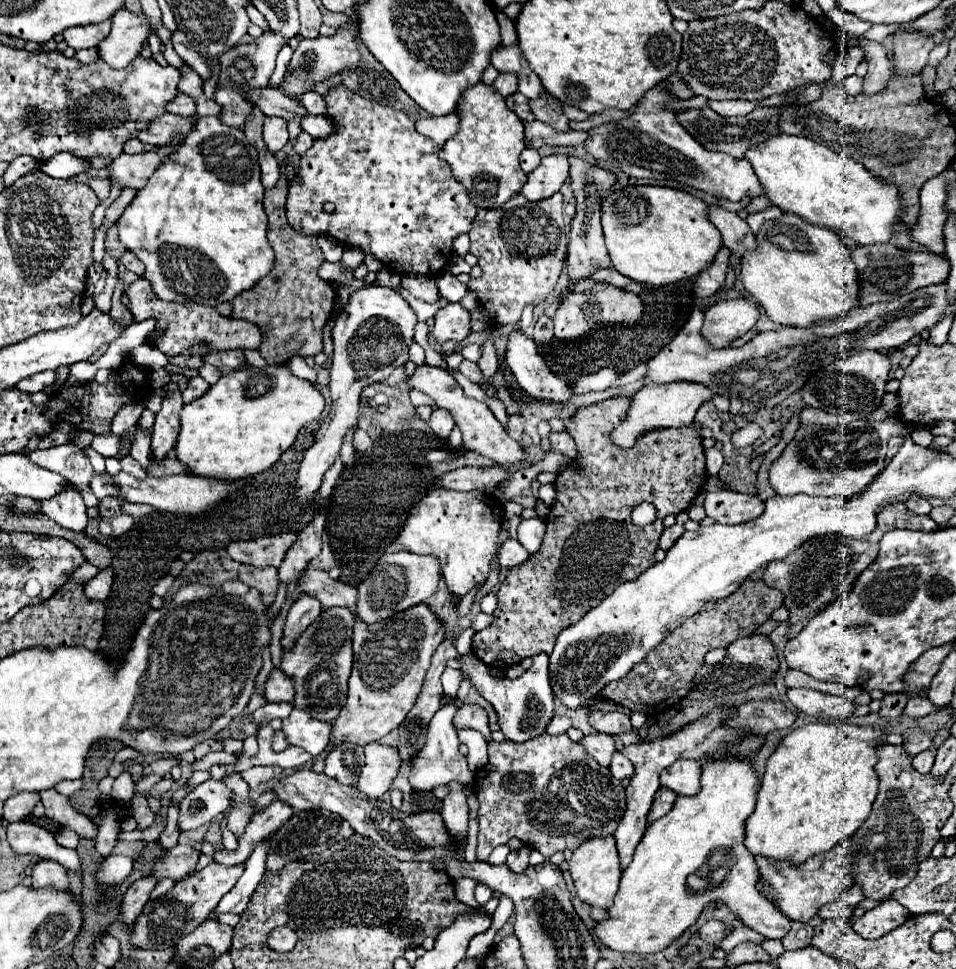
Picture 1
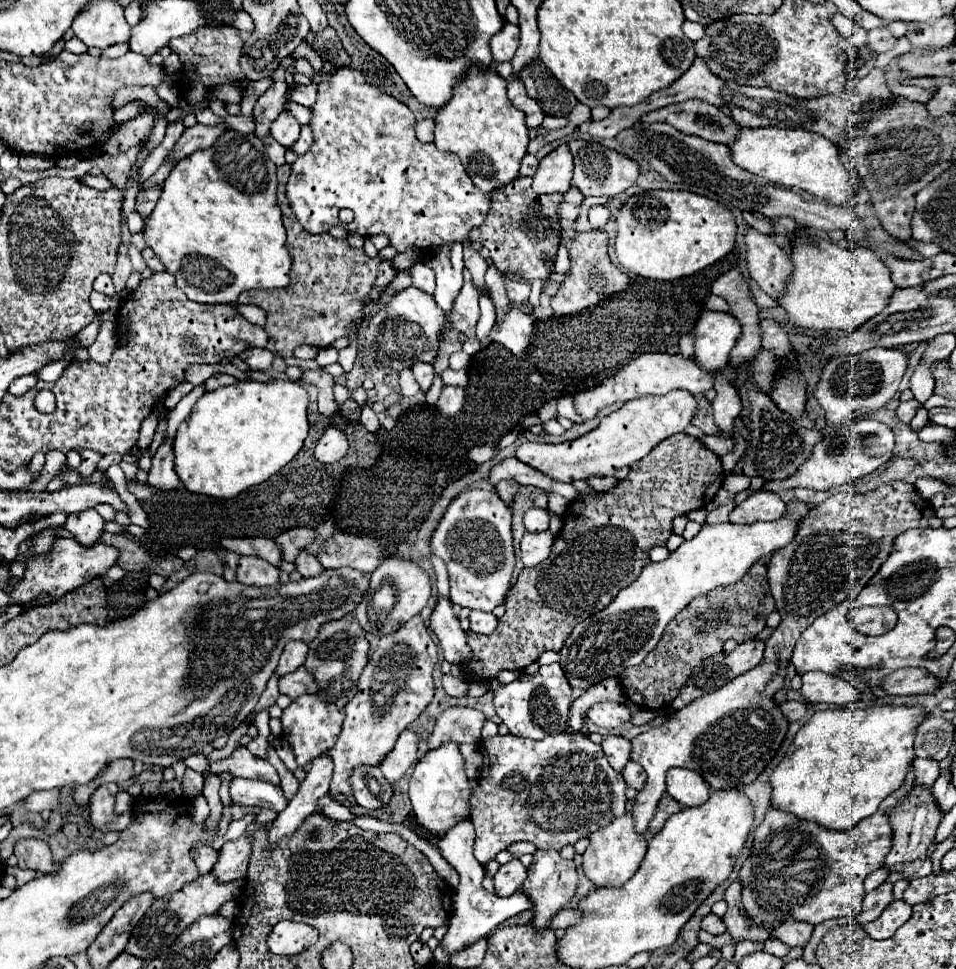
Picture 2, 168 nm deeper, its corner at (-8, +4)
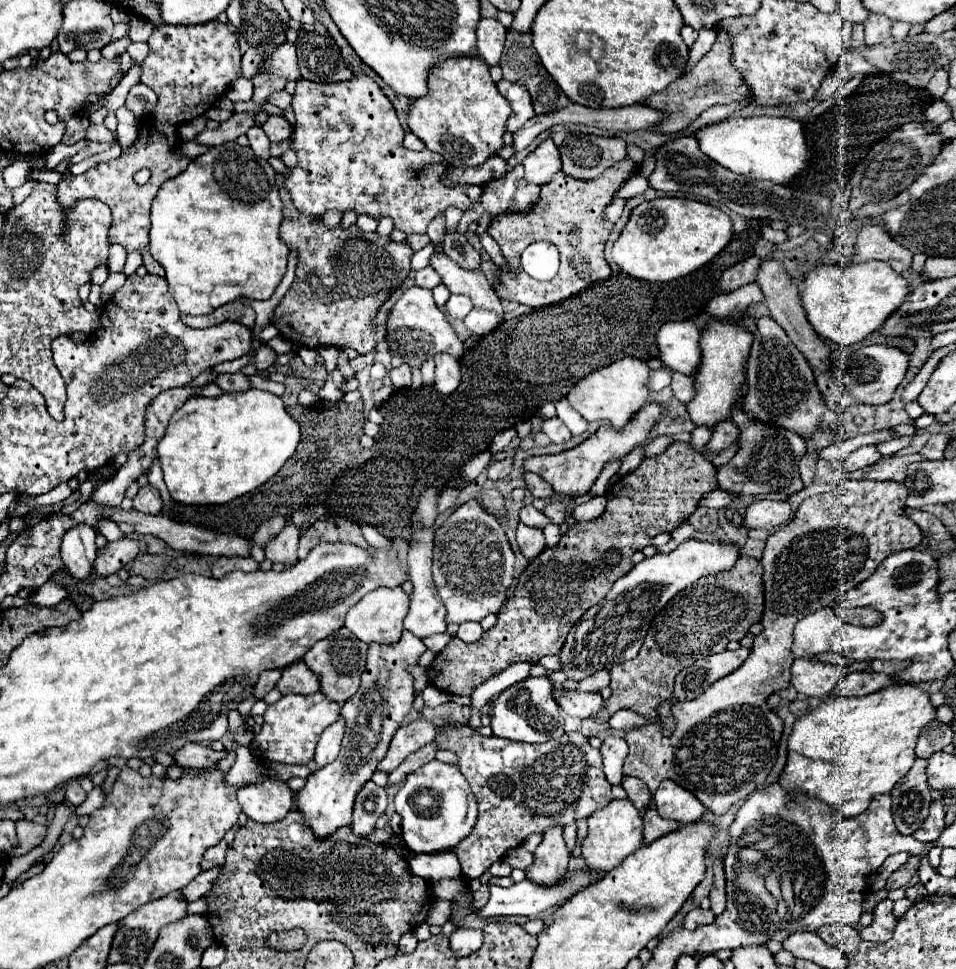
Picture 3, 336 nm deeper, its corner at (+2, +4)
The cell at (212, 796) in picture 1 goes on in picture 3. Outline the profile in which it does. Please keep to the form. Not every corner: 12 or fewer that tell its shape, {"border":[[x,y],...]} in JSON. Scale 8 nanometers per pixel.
{"border":[[268,777],[240,787],[250,819],[274,823],[290,811],[292,791]]}

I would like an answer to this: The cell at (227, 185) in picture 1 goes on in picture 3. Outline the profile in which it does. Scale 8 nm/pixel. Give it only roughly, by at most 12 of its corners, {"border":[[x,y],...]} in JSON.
{"border":[[212,147],[164,181],[150,247],[186,315],[270,299],[272,165]]}

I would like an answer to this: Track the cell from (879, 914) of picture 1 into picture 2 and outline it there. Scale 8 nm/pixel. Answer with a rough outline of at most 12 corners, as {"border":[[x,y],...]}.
{"border":[[892,901],[864,925],[872,939],[888,939],[910,919],[912,905]]}

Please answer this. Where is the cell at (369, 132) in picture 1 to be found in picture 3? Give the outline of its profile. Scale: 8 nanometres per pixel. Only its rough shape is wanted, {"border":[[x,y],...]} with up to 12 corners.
{"border":[[366,75],[296,83],[296,211],[354,211],[424,235],[478,185],[402,147]]}

